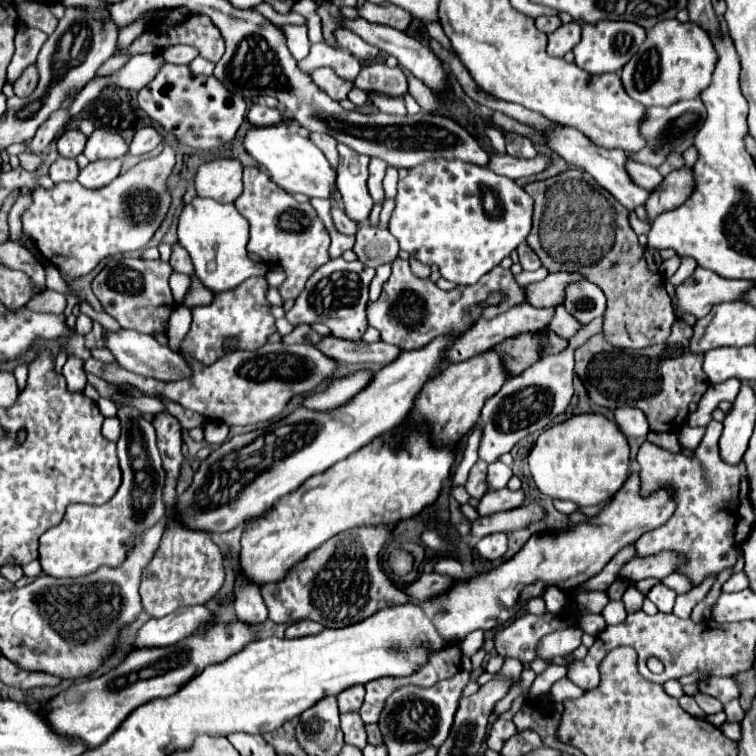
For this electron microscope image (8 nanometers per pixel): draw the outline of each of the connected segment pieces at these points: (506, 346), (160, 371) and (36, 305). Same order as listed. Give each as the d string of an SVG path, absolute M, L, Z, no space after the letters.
M540 330L540 334L516 334L512 342L500 342L500 346L492 348L504 354L504 366L508 366L508 376L516 376L542 358L546 342L548 338Z
M120 330L120 332L110 332L106 340L106 348L114 354L116 362L136 374L144 374L162 382L172 382L180 378L190 378L192 376L192 366L186 362L186 358L172 350L168 344L156 342L150 334L140 334L134 330Z
M46 289L26 304L32 311L53 314L61 314L66 305L66 297L50 289Z

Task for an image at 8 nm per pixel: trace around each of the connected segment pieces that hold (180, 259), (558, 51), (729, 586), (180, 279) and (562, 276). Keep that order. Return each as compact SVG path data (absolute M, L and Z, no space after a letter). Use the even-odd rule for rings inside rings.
M180 242L172 244L172 256L170 256L170 266L176 270L176 272L182 272L186 276L190 276L194 272L194 266L190 262L190 256L188 252L180 246Z
M578 22L562 24L556 32L552 32L552 34L548 36L548 54L562 58L562 56L564 56L566 52L570 52L578 42L580 42L580 24L578 24Z
M744 570L736 572L730 576L730 580L722 586L724 592L738 592L738 590L744 590L748 586L748 576L744 574Z
M172 272L172 276L170 276L170 288L172 288L172 294L174 294L176 302L182 302L188 286L190 286L190 278L184 278L182 274L174 274Z
M558 272L558 274L548 274L546 280L528 284L526 290L526 302L530 306L540 306L540 308L554 308L564 302L564 286L568 282L574 282L582 278L580 274L568 274L568 272Z

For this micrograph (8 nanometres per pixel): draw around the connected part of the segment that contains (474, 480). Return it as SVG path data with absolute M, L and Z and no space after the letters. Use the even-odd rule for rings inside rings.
M478 460L472 466L464 488L472 498L482 498L484 496L484 492L486 492L486 462L484 460Z

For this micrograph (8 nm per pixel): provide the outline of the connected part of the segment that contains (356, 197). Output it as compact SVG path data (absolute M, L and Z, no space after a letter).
M338 144L338 152L340 152L340 164L338 164L336 184L342 194L344 212L354 222L364 222L374 204L366 188L370 158L364 154L356 154L356 150L344 144Z

